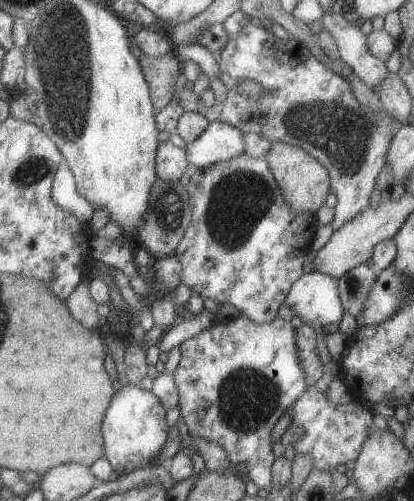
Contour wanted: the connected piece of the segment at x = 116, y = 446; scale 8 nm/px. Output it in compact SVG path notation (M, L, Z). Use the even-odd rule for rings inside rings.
M129 383L113 395L103 419L102 433L105 441L104 457L114 470L127 474L149 466L159 457L169 438L166 410L160 399L151 391L142 389L140 385Z

